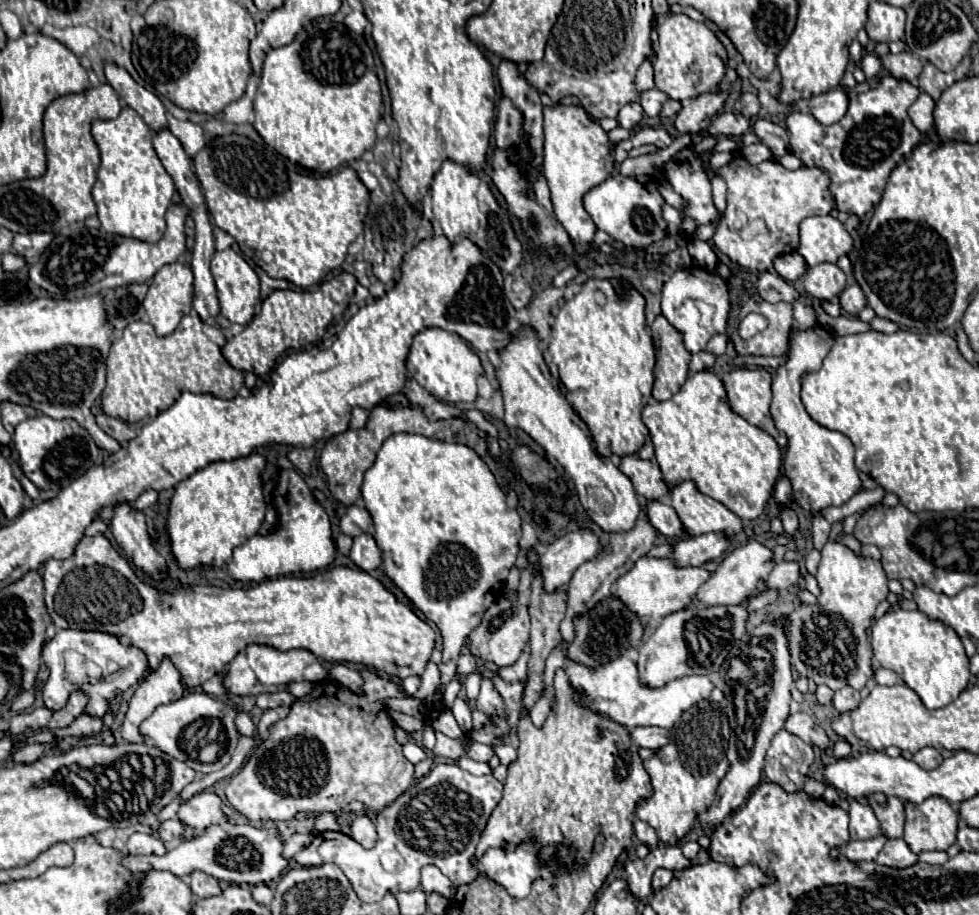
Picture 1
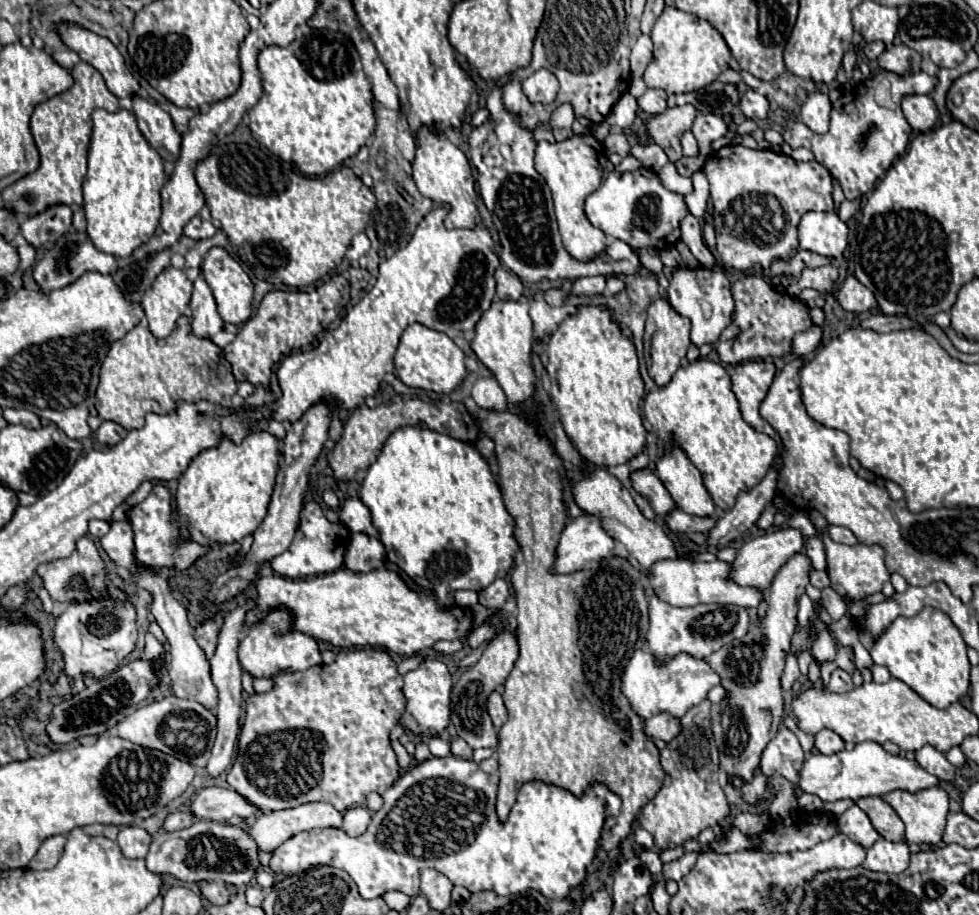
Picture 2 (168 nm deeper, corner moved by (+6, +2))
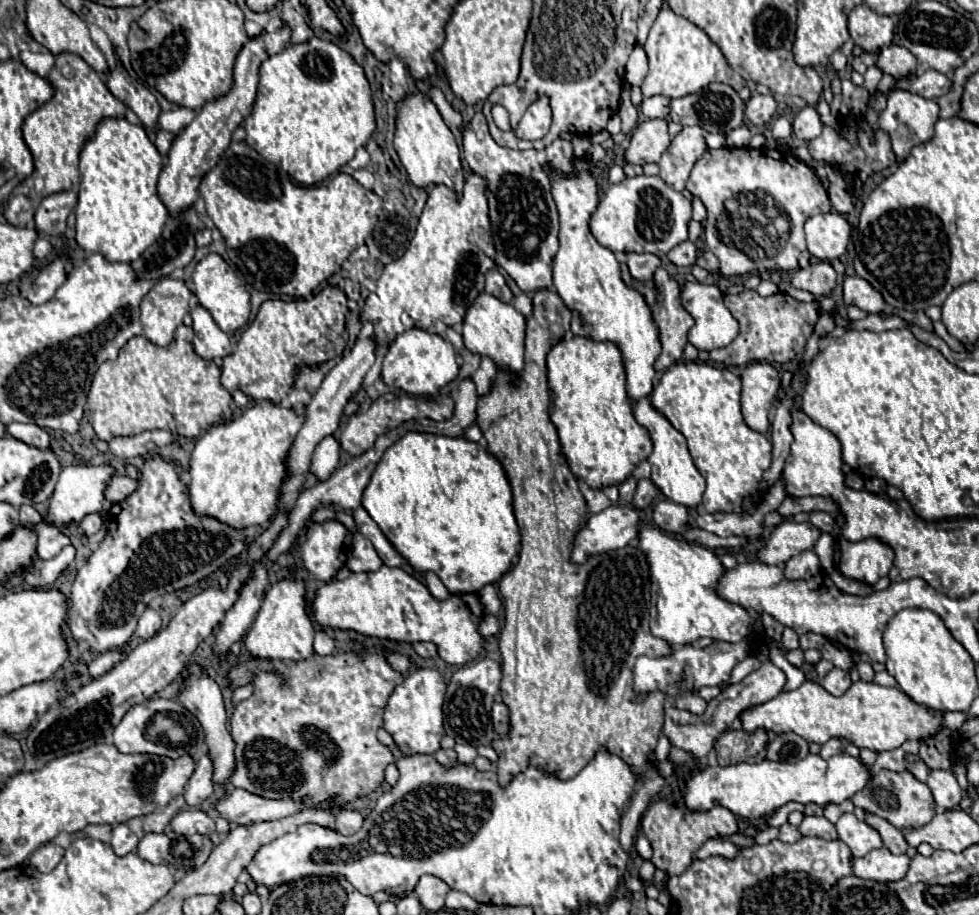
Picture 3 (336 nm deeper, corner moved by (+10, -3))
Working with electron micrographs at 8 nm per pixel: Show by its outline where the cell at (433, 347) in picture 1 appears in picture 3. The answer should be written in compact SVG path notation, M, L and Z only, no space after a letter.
M409 329L397 335L397 339L391 343L385 359L383 359L383 371L381 377L389 387L399 387L413 395L435 395L441 387L449 385L459 373L457 357L453 351L453 345L445 341L439 335L433 335L423 329Z

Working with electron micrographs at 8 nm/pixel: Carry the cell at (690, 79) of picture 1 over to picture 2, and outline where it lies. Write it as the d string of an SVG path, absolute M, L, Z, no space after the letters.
M667 6L655 22L651 38L655 44L653 62L647 66L643 76L649 88L661 88L667 94L693 92L711 84L723 70L729 68L731 50L723 36L707 20L701 20L695 14Z

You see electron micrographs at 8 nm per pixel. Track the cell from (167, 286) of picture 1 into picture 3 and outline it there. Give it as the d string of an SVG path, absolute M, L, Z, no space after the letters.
M163 277L141 301L141 323L145 337L155 345L169 345L175 329L189 313L191 291L181 279Z

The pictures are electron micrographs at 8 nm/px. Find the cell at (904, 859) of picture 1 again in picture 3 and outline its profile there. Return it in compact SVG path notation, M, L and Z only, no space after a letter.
M881 847L867 853L861 859L853 859L853 873L861 879L873 881L899 881L907 873L909 867L907 855L893 855L889 849Z

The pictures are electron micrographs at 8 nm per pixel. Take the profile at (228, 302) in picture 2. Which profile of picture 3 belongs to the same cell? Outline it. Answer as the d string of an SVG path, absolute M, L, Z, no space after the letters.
M209 253L207 257L203 257L195 271L193 271L193 283L195 283L195 295L199 299L199 303L213 315L215 323L223 329L223 331L235 331L241 329L247 321L249 321L249 313L251 313L251 305L249 305L249 293L243 285L243 281L235 275L235 271L223 261L221 255L217 253Z

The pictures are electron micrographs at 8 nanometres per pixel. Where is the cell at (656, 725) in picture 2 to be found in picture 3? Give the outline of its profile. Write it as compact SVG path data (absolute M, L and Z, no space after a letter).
M759 645L757 659L761 661L761 667L759 667L757 671L749 673L741 683L729 685L725 691L721 691L719 697L717 697L717 701L711 701L709 707L707 707L707 711L705 711L701 717L689 713L689 711L681 711L681 709L677 709L675 705L667 705L667 707L665 707L663 733L665 733L665 737L671 741L673 747L679 747L679 749L683 749L683 751L689 751L691 755L695 755L695 757L701 759L701 757L705 757L705 755L711 751L711 747L713 747L717 735L721 735L723 731L727 731L727 729L731 727L733 719L735 719L741 711L745 711L745 709L751 707L751 705L765 703L765 701L769 701L769 699L773 699L775 695L781 693L781 689L783 689L783 685L785 685L785 673L783 673L779 667L773 665L773 661L769 659L767 647Z

